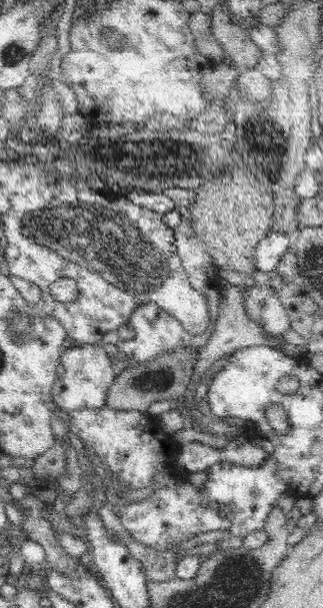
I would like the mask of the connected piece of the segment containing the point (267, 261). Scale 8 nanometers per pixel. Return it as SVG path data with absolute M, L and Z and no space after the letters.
M271 230L254 248L258 270L268 274L274 272L288 250L292 250L288 235Z

